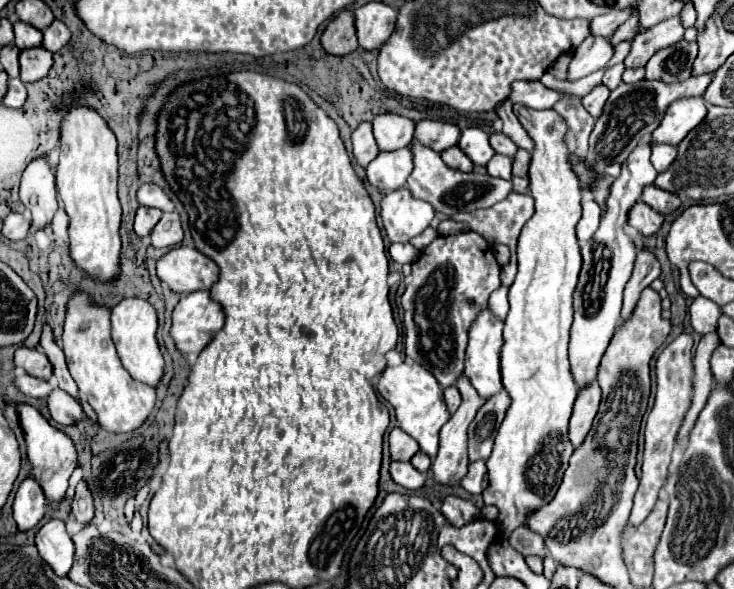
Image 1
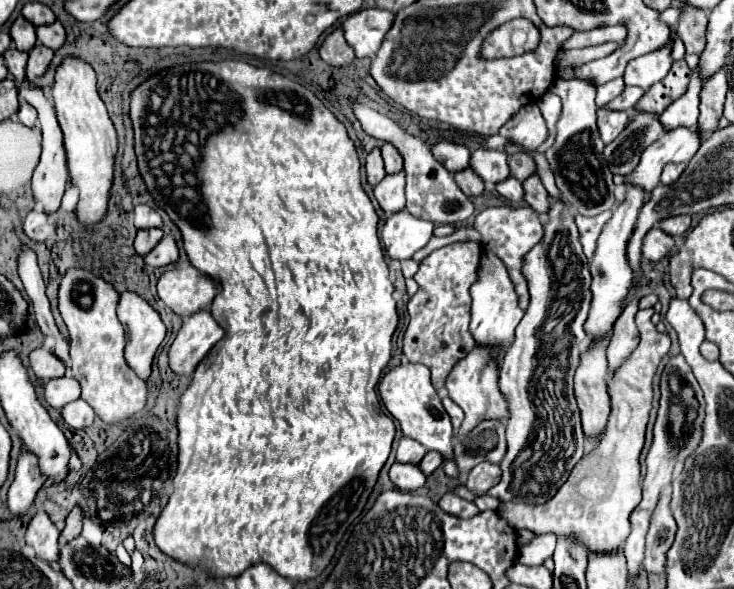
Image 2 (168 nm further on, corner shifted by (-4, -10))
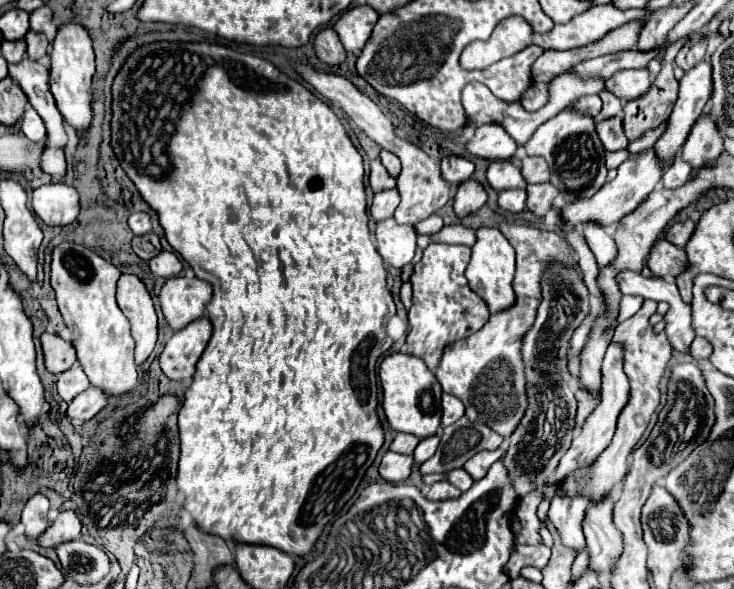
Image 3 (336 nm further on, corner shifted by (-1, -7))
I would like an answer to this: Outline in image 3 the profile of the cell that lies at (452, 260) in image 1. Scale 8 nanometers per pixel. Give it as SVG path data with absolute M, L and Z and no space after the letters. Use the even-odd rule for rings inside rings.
M435 241L427 245L423 259L415 265L411 275L413 307L409 311L407 351L421 357L431 371L437 369L441 353L449 343L469 337L489 319L489 307L485 307L485 301L475 291L471 291L465 279L469 257L469 247Z

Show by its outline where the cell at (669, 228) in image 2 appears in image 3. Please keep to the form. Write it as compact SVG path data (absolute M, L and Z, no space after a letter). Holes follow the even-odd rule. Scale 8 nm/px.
M685 221L685 223L675 223L669 231L667 231L667 241L677 245L677 247L685 247L685 243L691 239L695 231L695 223L693 221Z

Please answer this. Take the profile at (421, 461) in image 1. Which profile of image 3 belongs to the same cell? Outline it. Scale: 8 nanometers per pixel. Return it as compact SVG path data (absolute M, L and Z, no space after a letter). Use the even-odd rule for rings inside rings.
M433 435L433 437L425 437L425 439L421 439L419 445L417 445L417 449L415 449L415 453L413 453L415 463L421 465L423 461L427 461L427 459L435 453L437 445L439 445L439 435Z

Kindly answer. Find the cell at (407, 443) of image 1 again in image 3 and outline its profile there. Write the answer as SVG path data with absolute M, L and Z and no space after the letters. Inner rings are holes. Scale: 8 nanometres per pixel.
M397 433L397 437L393 439L393 443L391 443L391 451L395 451L395 453L405 453L405 455L411 455L413 451L415 451L415 447L417 447L417 443L419 443L419 439L415 437L415 435L409 435L409 433Z

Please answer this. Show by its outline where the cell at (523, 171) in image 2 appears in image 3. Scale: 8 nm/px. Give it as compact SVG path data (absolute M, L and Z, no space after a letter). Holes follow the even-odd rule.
M525 157L521 171L527 183L547 183L549 181L549 165L541 157Z

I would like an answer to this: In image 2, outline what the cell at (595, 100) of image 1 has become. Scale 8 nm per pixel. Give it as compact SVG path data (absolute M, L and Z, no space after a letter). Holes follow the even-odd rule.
M598 108L596 114L598 114L598 132L602 142L612 142L612 138L616 138L620 130L624 130L624 126L628 124L628 112L622 110Z

